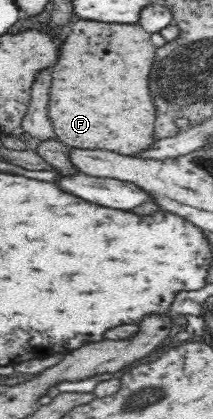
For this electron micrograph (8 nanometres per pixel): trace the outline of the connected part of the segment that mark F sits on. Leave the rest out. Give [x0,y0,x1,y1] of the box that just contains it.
[48,17,157,156]

